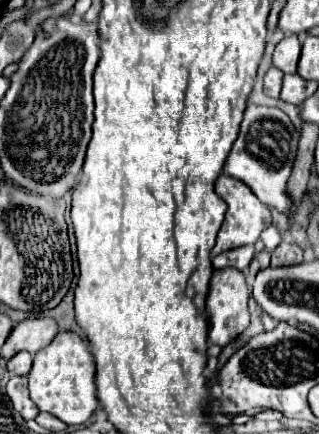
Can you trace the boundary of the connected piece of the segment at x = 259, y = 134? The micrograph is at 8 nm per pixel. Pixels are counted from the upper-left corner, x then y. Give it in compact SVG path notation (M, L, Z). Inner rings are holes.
M248 105L244 111L240 135L224 165L224 173L244 181L264 205L288 215L292 207L292 199L288 195L288 177L292 173L292 165L296 159L298 141L300 133L296 131L296 127L284 111L276 107Z

